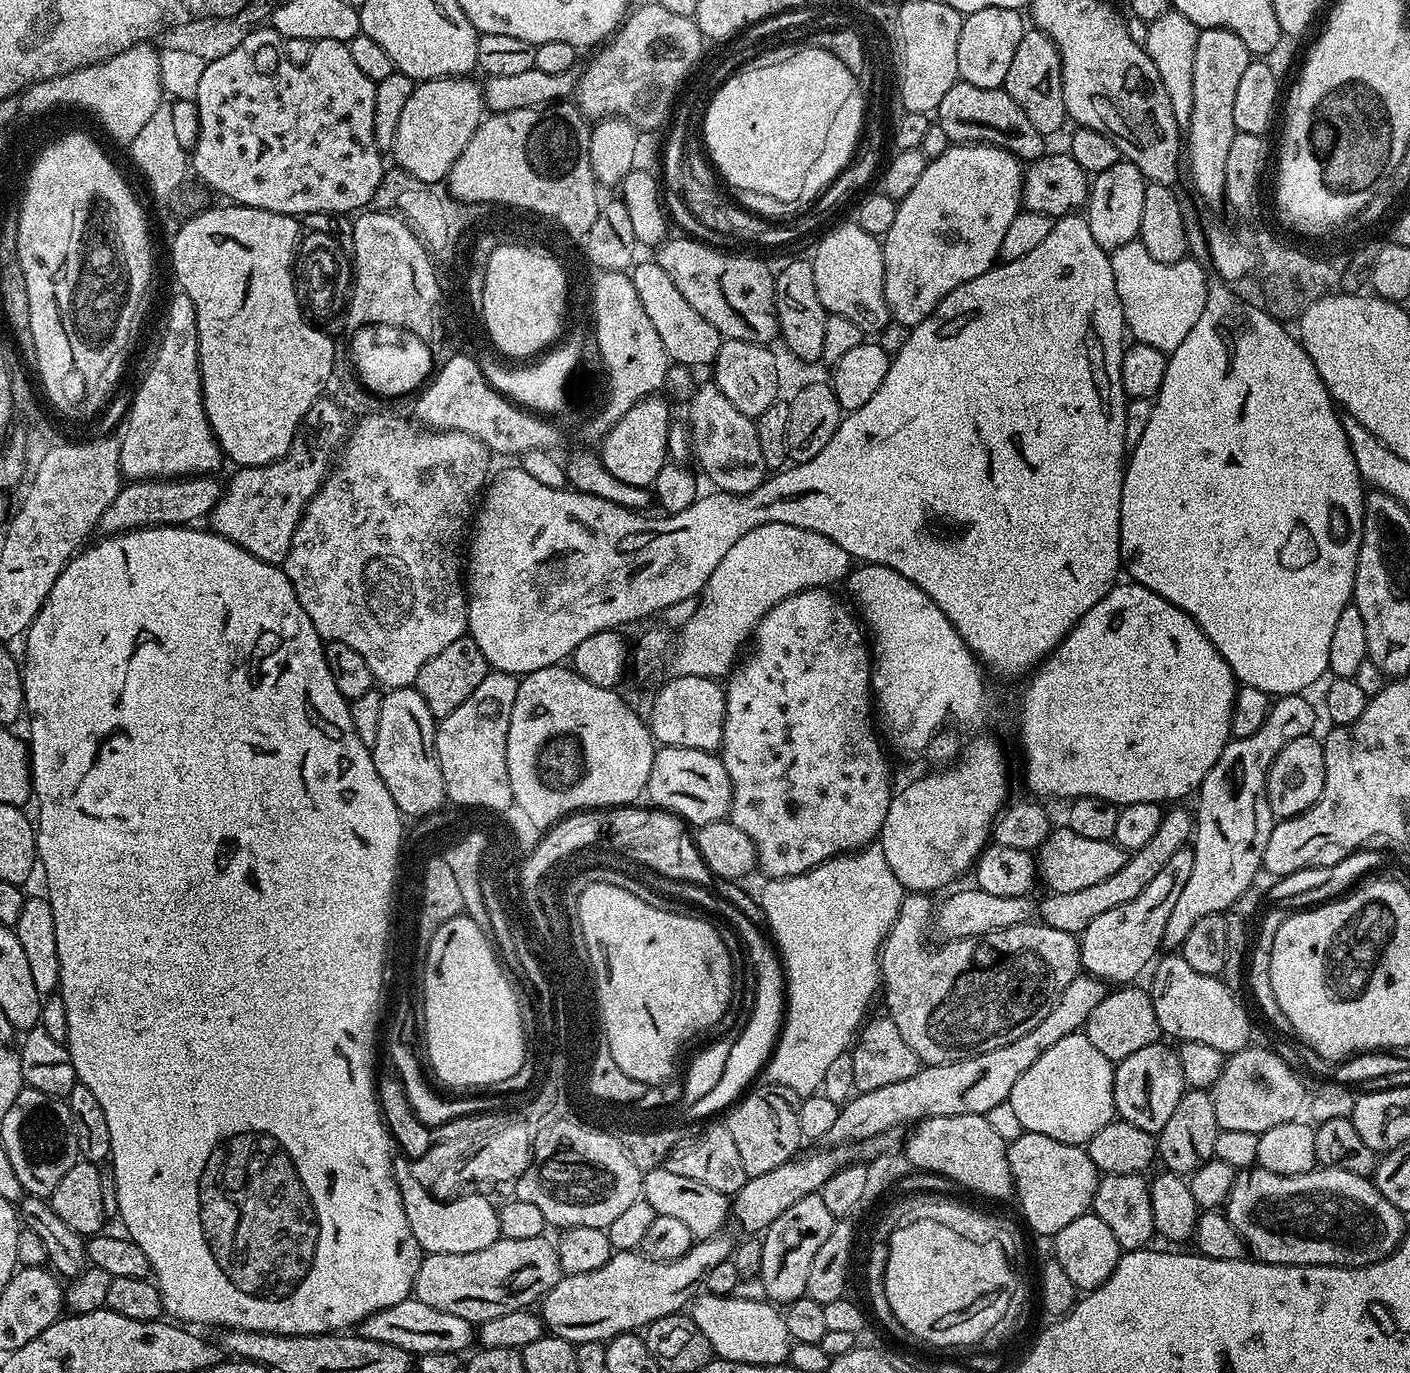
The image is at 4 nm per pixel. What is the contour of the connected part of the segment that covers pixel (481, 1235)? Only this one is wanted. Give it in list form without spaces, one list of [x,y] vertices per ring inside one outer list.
[[[403,1154],[393,1155],[392,1169],[402,1194],[406,1222],[410,1222],[410,1230],[414,1230],[414,1238],[418,1238],[418,1246],[425,1253],[470,1254],[501,1239],[497,1205],[492,1205],[486,1197],[460,1194],[453,1199],[436,1199],[414,1178],[409,1157]]]

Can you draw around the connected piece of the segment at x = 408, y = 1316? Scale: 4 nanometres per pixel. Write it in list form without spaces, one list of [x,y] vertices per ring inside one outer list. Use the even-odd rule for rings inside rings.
[[[415,1298],[370,1314],[358,1325],[358,1332],[366,1338],[374,1338],[374,1342],[390,1342],[393,1346],[402,1346],[402,1350],[413,1354],[430,1350],[463,1353],[464,1347],[474,1340],[474,1326],[469,1320],[446,1314],[442,1310],[434,1310],[434,1306],[426,1306],[426,1302]]]

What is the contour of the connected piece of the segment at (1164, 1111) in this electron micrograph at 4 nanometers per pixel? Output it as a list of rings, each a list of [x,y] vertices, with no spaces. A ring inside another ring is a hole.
[[[1164,1042],[1151,1044],[1130,1054],[1130,1058],[1115,1065],[1112,1073],[1112,1102],[1115,1115],[1138,1126],[1138,1130],[1146,1130],[1153,1134],[1160,1133],[1162,1126],[1166,1126],[1170,1114],[1174,1114],[1174,1106],[1178,1106],[1185,1091],[1182,1066],[1175,1051],[1171,1047],[1168,1049]]]

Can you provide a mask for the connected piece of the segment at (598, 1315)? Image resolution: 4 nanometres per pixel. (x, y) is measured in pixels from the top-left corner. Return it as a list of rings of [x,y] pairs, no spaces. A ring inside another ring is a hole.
[[[721,1230],[712,1236],[697,1239],[689,1252],[673,1260],[652,1260],[636,1250],[616,1252],[606,1262],[606,1266],[598,1270],[573,1276],[561,1275],[557,1284],[548,1291],[543,1300],[539,1301],[538,1312],[543,1319],[545,1329],[551,1335],[566,1338],[571,1344],[607,1342],[614,1339],[619,1332],[636,1332],[653,1324],[658,1318],[677,1315],[683,1309],[680,1307],[684,1303],[684,1307],[689,1303],[693,1295],[692,1287],[703,1281],[708,1269],[718,1266],[718,1262],[729,1259],[733,1251],[734,1239],[732,1240],[728,1230]]]

